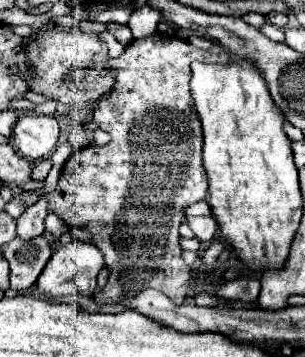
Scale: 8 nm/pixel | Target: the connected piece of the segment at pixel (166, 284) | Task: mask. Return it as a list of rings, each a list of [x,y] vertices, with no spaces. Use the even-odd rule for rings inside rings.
[[[156,32],[152,36],[132,40],[122,56],[110,60],[112,68],[116,70],[116,86],[106,98],[98,102],[92,118],[102,130],[112,136],[110,144],[88,146],[70,156],[73,149],[68,142],[64,142],[52,154],[52,158],[56,158],[54,168],[58,170],[52,170],[48,174],[44,188],[24,192],[20,198],[28,208],[32,206],[32,202],[36,204],[40,196],[48,194],[48,212],[62,218],[68,226],[92,234],[90,242],[100,248],[106,268],[110,270],[106,288],[100,294],[94,294],[94,300],[100,304],[134,298],[146,288],[164,292],[172,302],[184,302],[186,298],[190,284],[190,266],[182,260],[178,228],[184,220],[184,210],[190,204],[204,200],[208,194],[208,178],[202,166],[202,126],[190,94],[190,64],[194,60],[224,64],[230,62],[230,54],[224,52],[224,48],[218,44],[214,44],[210,50],[198,50],[174,34]]]

